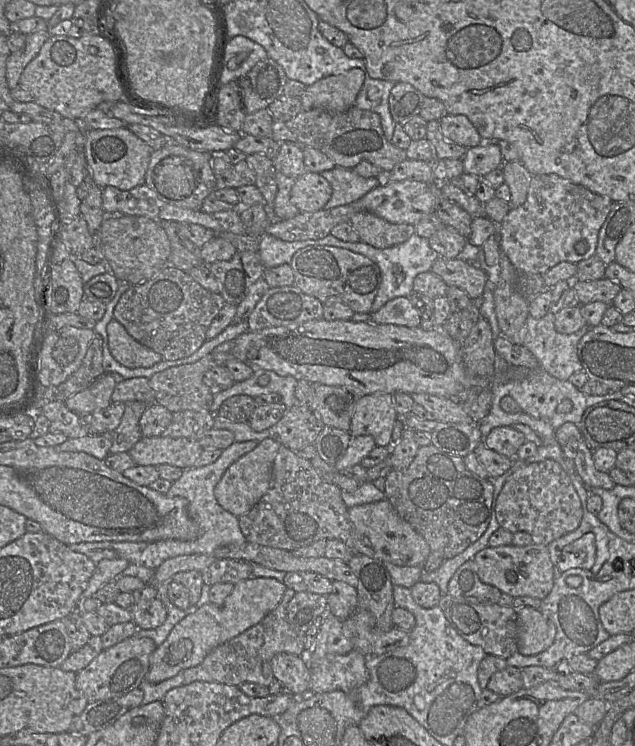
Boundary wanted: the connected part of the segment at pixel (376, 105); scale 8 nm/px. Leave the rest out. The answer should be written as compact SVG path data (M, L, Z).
M366 74L354 104L356 108L372 111L380 116L384 134L388 140L394 133L395 121L387 109L387 100L396 83L398 82L374 79Z

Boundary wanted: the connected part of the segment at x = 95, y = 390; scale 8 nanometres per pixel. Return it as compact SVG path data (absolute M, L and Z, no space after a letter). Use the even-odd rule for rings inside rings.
M104 373L86 389L69 397L64 403L76 414L92 414L112 403L114 388L122 379L117 373Z

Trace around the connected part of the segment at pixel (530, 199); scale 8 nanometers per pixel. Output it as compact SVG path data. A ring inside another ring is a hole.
M556 174L534 175L526 201L521 206L511 207L502 222L497 225L501 254L511 261L518 272L524 273L543 275L560 262L578 264L595 256L599 230L610 212L612 203L609 198Z

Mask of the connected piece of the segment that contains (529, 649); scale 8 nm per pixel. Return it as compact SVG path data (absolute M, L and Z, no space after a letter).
M533 607L517 610L518 652L525 656L536 655L547 650L556 636L555 625Z

